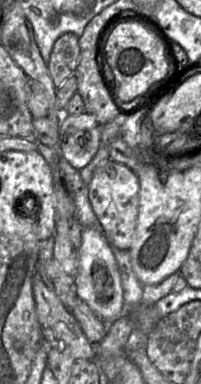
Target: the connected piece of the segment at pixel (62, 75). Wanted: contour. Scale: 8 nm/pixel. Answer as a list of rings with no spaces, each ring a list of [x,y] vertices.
[[[69,32],[56,40],[47,67],[57,89],[75,73],[79,56],[79,36]]]

